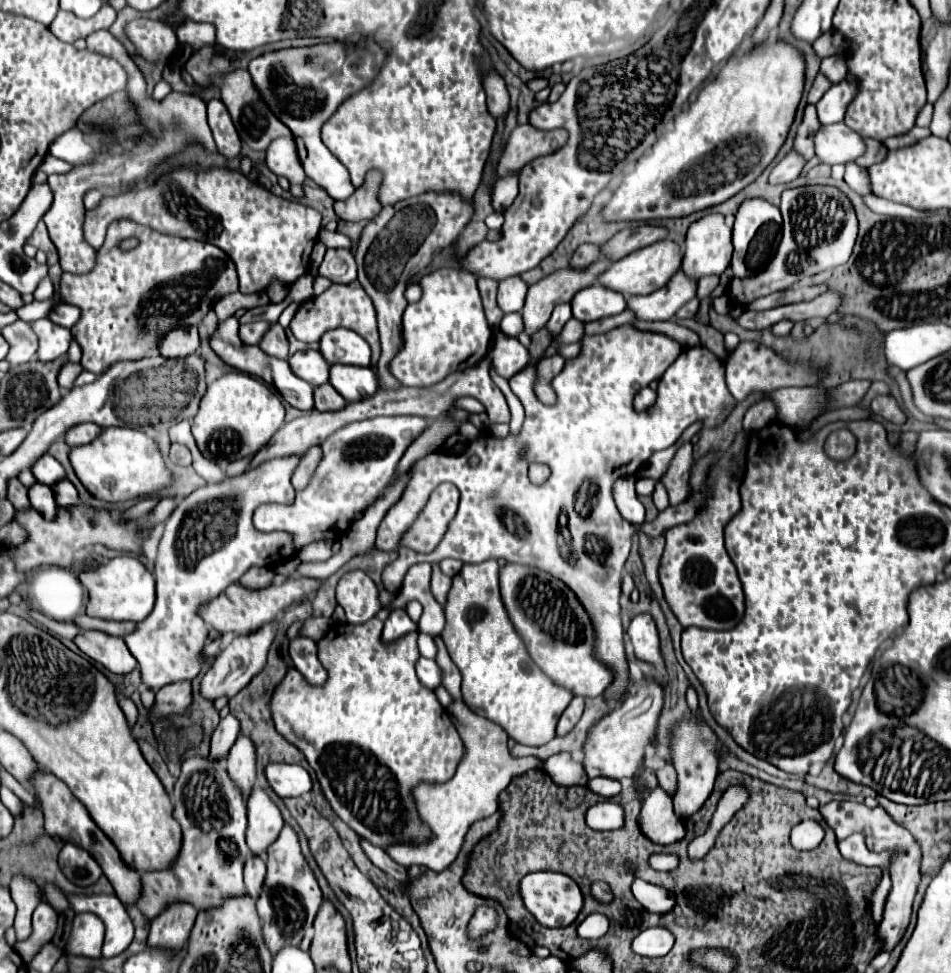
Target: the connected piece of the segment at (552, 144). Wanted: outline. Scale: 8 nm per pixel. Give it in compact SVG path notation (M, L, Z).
M531 124L517 126L503 150L503 156L497 166L497 174L505 176L509 172L519 172L521 166L529 164L533 158L551 154L567 142L565 130L539 130Z

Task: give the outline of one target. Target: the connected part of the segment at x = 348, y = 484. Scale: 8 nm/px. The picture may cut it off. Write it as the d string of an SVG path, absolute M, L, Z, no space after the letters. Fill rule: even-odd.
M393 416L393 418L373 418L365 422L353 422L335 434L331 434L323 444L323 460L317 466L311 484L303 490L297 492L295 504L293 506L277 506L277 504L265 504L259 506L253 514L253 524L261 532L271 532L271 530L285 530L295 536L295 546L301 550L303 546L315 542L315 540L337 540L353 522L353 516L359 518L361 510L365 510L377 496L379 492L389 484L389 480L395 478L395 468L401 456L405 454L407 446L417 438L423 430L427 428L427 420L419 416Z

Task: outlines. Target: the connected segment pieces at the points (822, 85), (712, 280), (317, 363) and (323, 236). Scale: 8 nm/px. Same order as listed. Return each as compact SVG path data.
M817 74L817 78L815 78L815 82L813 82L813 88L811 88L811 92L809 92L809 102L817 102L827 90L831 88L831 80L825 76L825 74Z
M707 276L707 278L701 278L699 280L699 288L697 288L697 298L705 298L711 294L711 290L719 284L719 278L717 276Z
M319 350L295 352L293 356L289 356L287 362L289 362L293 374L303 378L311 386L321 386L321 384L329 382L329 364L325 362L325 358L321 356Z
M325 228L319 230L319 240L321 240L327 248L351 248L351 250L355 250L353 244L351 244L351 240L349 240L345 234L329 232L329 230L325 230Z

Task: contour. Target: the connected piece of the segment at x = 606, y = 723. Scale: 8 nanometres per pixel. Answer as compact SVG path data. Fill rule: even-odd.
M645 678L635 696L625 696L611 714L599 720L591 728L589 740L585 744L583 766L589 778L597 778L597 776L605 776L613 780L637 778L641 770L641 762L645 760L645 748L655 744L657 740L657 724L659 724L661 708L663 708L661 688L657 686L657 682Z

